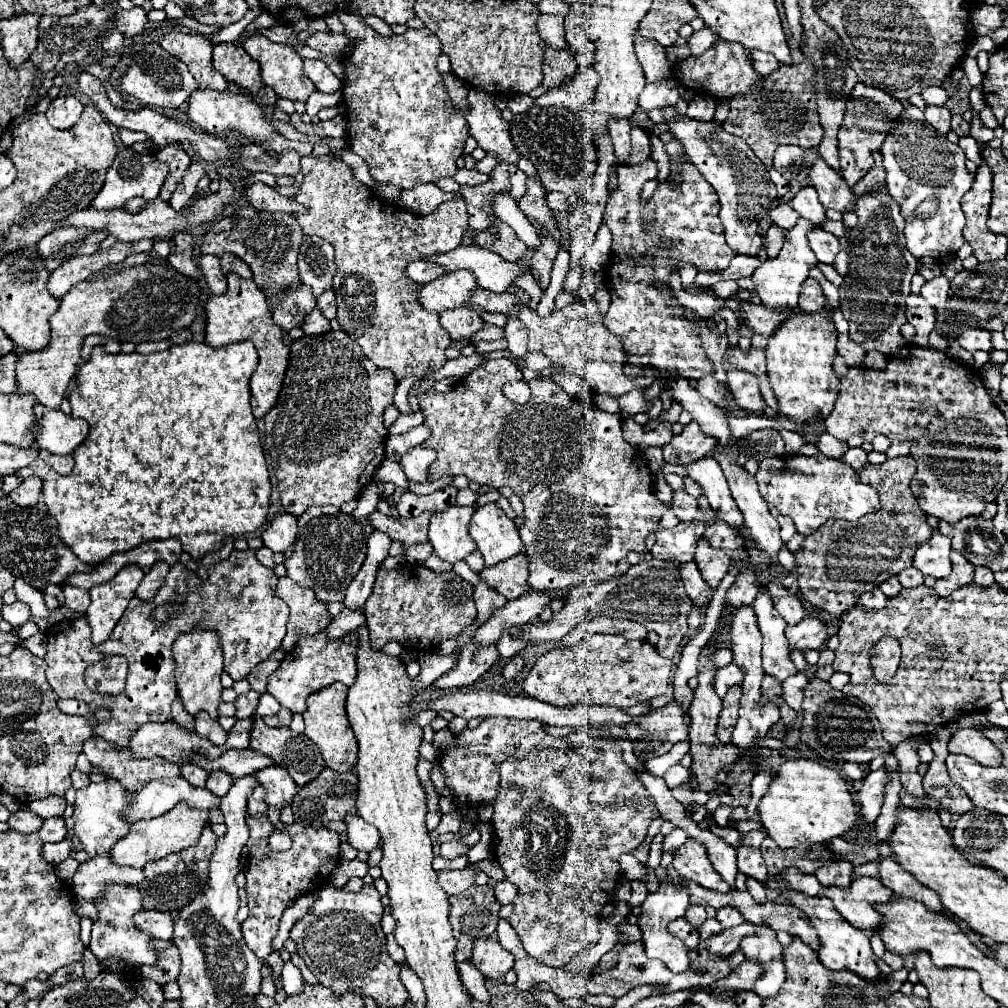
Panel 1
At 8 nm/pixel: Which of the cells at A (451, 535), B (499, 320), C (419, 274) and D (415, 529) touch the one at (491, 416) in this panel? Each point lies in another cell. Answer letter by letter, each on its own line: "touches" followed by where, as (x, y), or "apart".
A: apart
B: apart
C: apart
D: apart

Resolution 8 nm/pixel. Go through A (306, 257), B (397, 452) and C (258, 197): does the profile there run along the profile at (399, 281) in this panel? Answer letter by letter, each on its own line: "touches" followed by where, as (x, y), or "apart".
A: touches (333, 250)
B: apart
C: touches (302, 207)

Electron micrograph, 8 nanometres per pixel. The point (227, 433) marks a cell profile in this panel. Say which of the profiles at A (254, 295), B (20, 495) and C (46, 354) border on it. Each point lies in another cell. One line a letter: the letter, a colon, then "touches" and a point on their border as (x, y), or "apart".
A: touches (253, 371)
B: touches (41, 488)
C: touches (72, 379)

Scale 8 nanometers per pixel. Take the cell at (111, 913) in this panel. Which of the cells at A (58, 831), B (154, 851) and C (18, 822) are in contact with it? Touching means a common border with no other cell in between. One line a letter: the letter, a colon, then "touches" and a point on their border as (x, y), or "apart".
A: apart
B: apart
C: apart

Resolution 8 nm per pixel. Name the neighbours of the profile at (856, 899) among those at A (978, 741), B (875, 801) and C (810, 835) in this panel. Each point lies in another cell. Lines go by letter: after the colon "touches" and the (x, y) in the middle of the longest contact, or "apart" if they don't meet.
A: apart
B: apart
C: apart

